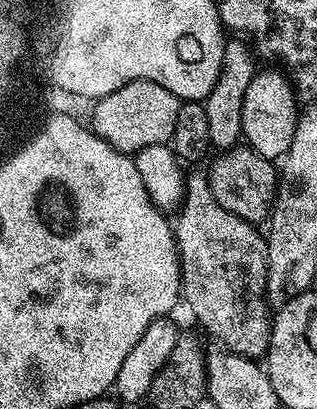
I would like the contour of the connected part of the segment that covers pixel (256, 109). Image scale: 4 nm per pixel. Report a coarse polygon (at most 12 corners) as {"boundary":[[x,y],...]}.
{"boundary":[[256,72],[243,96],[242,140],[281,159],[301,116],[282,72]]}

